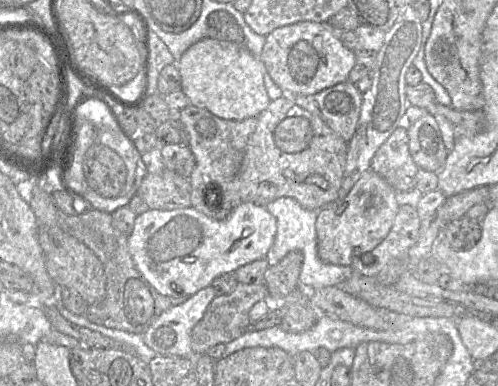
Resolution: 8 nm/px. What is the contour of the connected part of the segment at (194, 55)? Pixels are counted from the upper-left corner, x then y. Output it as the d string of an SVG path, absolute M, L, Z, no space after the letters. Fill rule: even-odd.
M204 38L190 46L176 64L181 76L181 90L190 104L206 109L220 119L241 121L257 117L271 101L260 70L260 58L256 58L244 44Z

